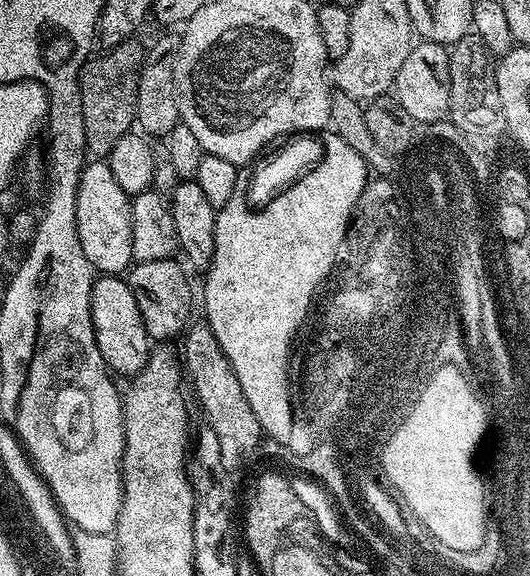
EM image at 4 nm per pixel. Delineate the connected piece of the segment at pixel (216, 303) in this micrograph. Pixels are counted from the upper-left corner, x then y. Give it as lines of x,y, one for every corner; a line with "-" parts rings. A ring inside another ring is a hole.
320,133
311,140
310,145
318,145
320,153
314,163
304,161
304,169
292,177
288,183
284,183
266,203
238,203
235,197
230,197
226,205
219,208
216,217
216,236
214,237
214,257
212,264
206,269
208,275
204,279
204,315
203,318
210,325
214,337
218,337
218,345
222,345
222,353
230,361
234,373
238,377
238,385
242,385
242,393
246,393
246,401
250,401
250,409
254,409
254,417
258,417
260,430
276,441
283,437
288,427
288,399
284,396
284,386
282,385
282,357
288,355
288,335
292,336
292,328
297,327
300,315
304,315
304,307
308,307
308,295
312,295
312,287
320,283
320,275
328,271
328,263
332,263
332,255
336,255
336,243
340,243
340,231
344,231
344,219
352,219
358,205
358,197
363,196
365,187
370,182
370,168
368,164
342,141
334,133

